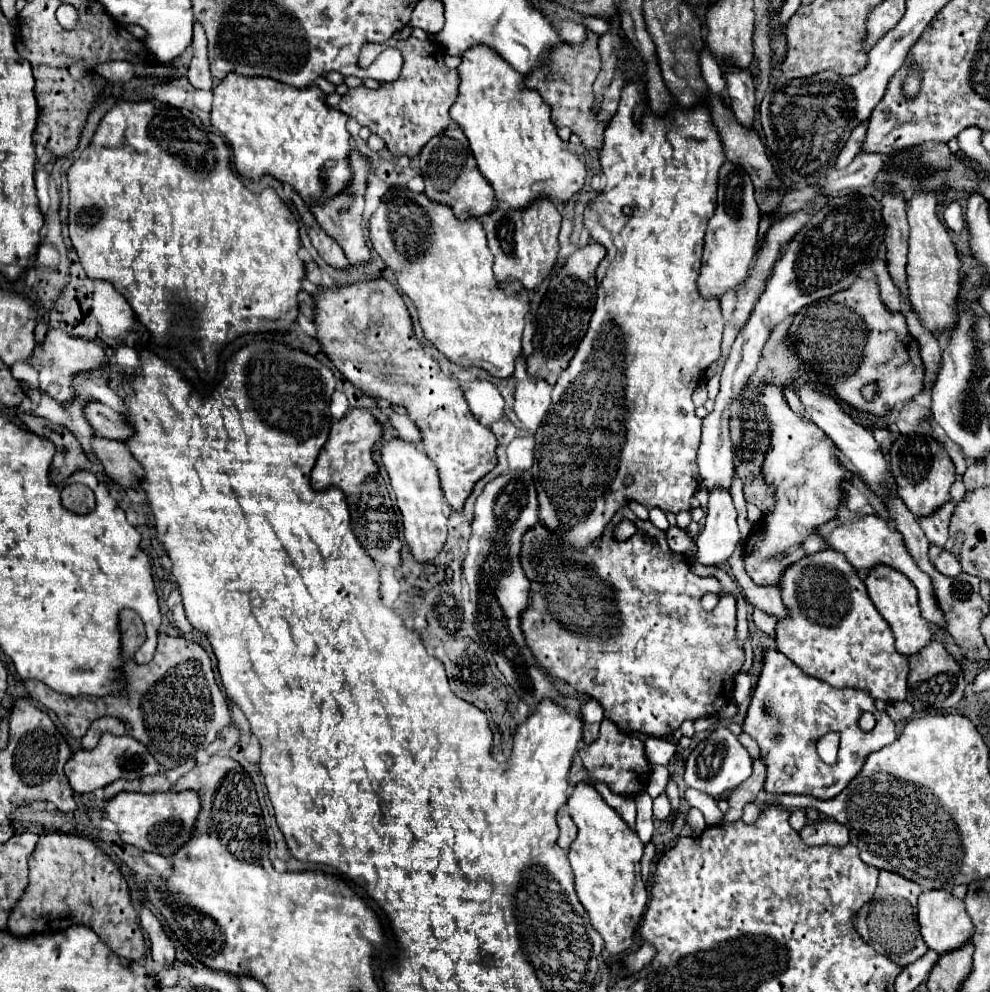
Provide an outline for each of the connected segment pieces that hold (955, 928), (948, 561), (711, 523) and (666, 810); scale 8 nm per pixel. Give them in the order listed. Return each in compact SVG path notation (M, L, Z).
M939 889L923 891L919 897L919 905L917 905L917 921L921 927L923 941L927 943L929 949L937 951L939 955L963 947L973 937L973 923L965 911L963 901L955 899L947 891L939 891Z
M937 545L929 547L929 559L937 567L937 571L943 573L943 575L947 575L947 577L957 577L961 573L959 561L949 551L939 549Z
M719 489L711 491L705 527L695 539L697 561L701 565L721 567L729 561L737 543L741 541L735 517L737 517L737 511L733 507L731 495Z
M661 795L661 797L657 797L655 801L653 801L653 815L655 817L667 817L671 813L671 805L669 805L669 799L665 797L665 795Z

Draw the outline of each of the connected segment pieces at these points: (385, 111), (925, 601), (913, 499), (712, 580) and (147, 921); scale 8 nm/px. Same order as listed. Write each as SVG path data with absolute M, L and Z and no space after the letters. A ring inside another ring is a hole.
M409 37L405 41L389 39L385 45L397 47L405 59L399 79L383 83L375 91L367 87L351 89L341 97L339 109L345 115L357 119L359 125L369 127L371 133L379 135L393 155L415 157L433 135L439 135L449 125L453 125L449 109L459 95L459 73L457 69L445 67L443 51L439 51L437 43L433 41L423 43L415 37Z
M845 505L839 507L839 515L825 523L823 527L819 527L819 535L823 539L829 541L829 547L839 551L839 553L845 553L847 561L861 569L873 569L877 565L887 565L903 575L907 575L911 579L911 583L917 587L919 591L919 609L921 609L921 615L923 619L927 619L929 623L945 629L945 619L943 619L943 611L939 609L939 601L935 597L935 589L933 589L933 583L931 583L931 577L919 569L919 565L915 563L915 559L911 557L905 541L903 541L903 535L895 529L895 527L889 527L887 521L883 521L881 517L877 515L859 515L859 513L853 513L849 511Z
M927 433L901 435L889 451L891 473L897 483L897 493L907 505L907 509L915 515L915 519L927 517L935 513L943 503L951 501L949 487L955 481L955 465L949 459L947 451Z
M623 507L618 511L613 519L612 525L607 525L604 529L604 539L600 539L599 547L593 560L585 557L583 551L567 547L567 543L559 541L553 533L549 533L541 523L537 523L531 531L527 531L527 535L523 535L523 551L521 551L521 563L523 563L523 571L525 575L531 579L531 603L527 607L527 611L523 613L523 633L527 639L527 645L531 647L533 655L537 657L537 661L541 663L541 667L557 677L563 679L565 683L569 683L571 687L575 687L579 693L585 693L589 697L595 697L605 711L605 717L609 721L613 721L621 733L647 733L649 737L669 737L675 729L679 729L679 725L687 719L695 721L699 717L707 717L707 715L715 715L725 703L729 703L731 699L731 689L733 689L733 677L737 675L737 671L743 665L745 653L743 649L737 647L735 643L735 623L737 623L737 601L735 597L727 597L721 589L721 583L717 581L717 577L697 577L691 573L689 563L685 561L685 557L681 553L673 553L667 545L665 539L665 531L653 527L651 521L641 521L633 515L633 511L629 507ZM621 519L631 519L637 527L637 533L631 535L627 541L623 543L615 543L613 541L613 529L617 526ZM705 593L715 593L719 595L719 603L715 605L713 611L705 611L701 607L701 597Z
M141 905L141 927L145 929L145 933L151 941L153 961L159 965L171 965L175 961L175 947L173 947L171 939L163 933L157 917L145 905Z

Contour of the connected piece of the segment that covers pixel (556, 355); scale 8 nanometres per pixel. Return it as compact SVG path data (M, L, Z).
M589 243L587 247L577 249L567 259L563 269L551 277L549 289L537 311L537 335L533 337L535 355L527 359L529 375L541 377L547 383L555 385L561 371L569 365L571 357L577 351L579 341L583 339L583 335L587 333L587 327L589 327L591 311L595 305L595 289L597 289L595 269L601 263L601 259L605 257L605 253L607 251L601 243Z

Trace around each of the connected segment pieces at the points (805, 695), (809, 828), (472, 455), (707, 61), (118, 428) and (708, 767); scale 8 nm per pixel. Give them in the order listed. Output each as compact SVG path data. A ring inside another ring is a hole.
M763 649L763 667L757 679L757 685L751 695L751 703L747 709L747 717L743 721L743 731L749 733L761 747L761 759L767 767L767 779L765 779L765 791L767 793L787 793L787 795L811 795L815 799L831 799L839 795L849 781L861 771L865 759L873 753L879 751L885 745L891 745L897 739L897 725L891 721L891 717L883 711L875 709L875 699L867 695L867 691L859 689L835 689L829 683L805 675L787 659L783 653L777 649ZM871 711L875 715L875 727L873 731L865 733L859 727L859 717ZM829 731L839 733L839 755L835 765L827 765L819 759L817 755L817 741L827 735Z
M815 821L801 829L801 839L807 845L833 845L843 847L849 843L849 831L837 821Z
M385 279L345 285L337 291L321 289L315 305L315 327L325 355L367 395L407 409L409 419L421 431L425 453L439 467L447 503L453 511L461 511L475 483L495 469L497 439L471 415L459 383L447 377L437 361L423 351L397 289Z
M703 51L701 69L703 69L703 79L707 79L707 85L711 87L711 91L715 91L715 93L723 93L725 83L723 83L721 71L719 71L715 59L709 55L709 51Z
M89 403L85 409L85 417L97 431L97 437L127 441L133 433L133 427L127 423L125 415L113 411L111 407L107 407L103 403Z
M719 727L697 743L697 747L687 757L687 785L699 789L711 797L719 797L725 789L739 787L751 775L751 759L745 747L739 743L737 735L729 729Z

